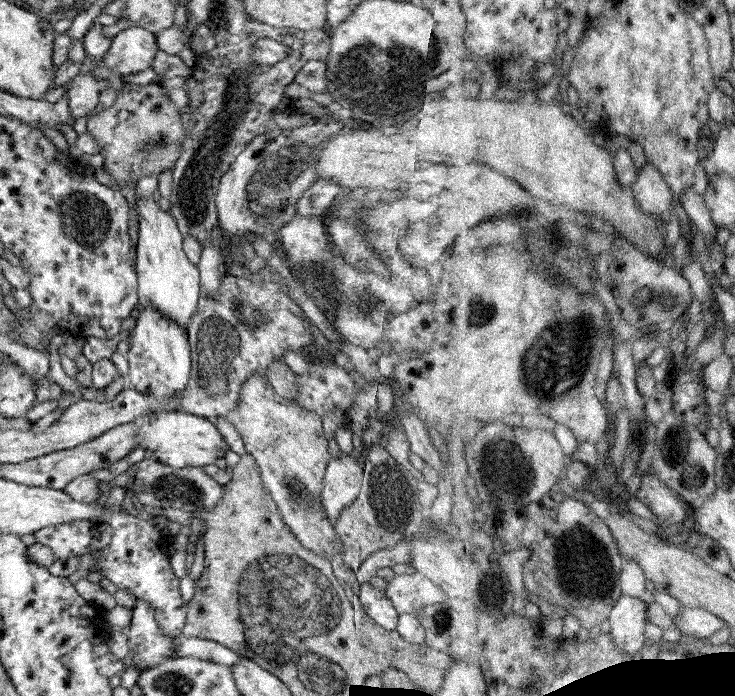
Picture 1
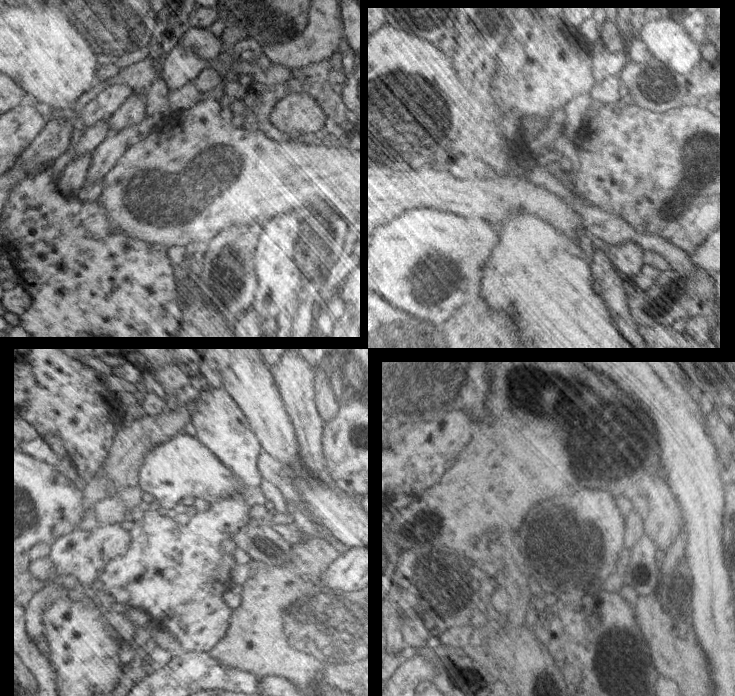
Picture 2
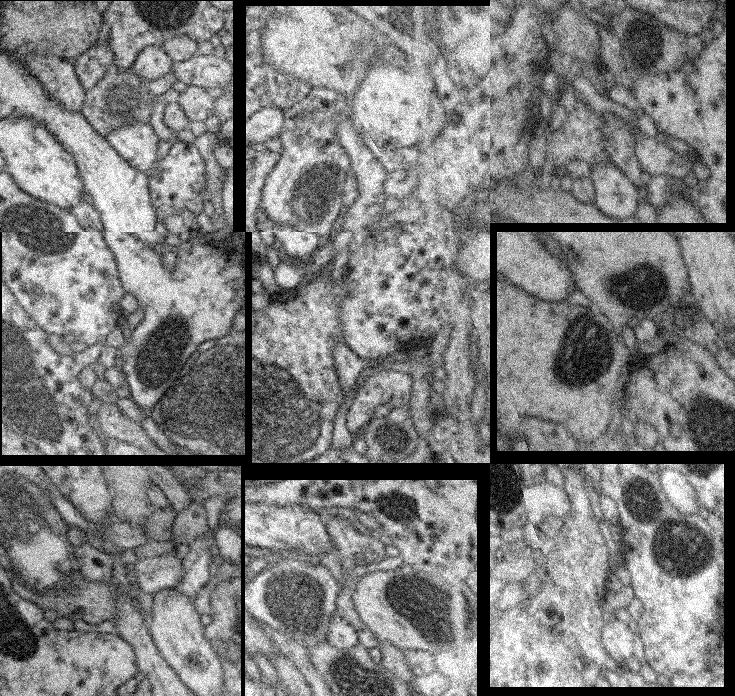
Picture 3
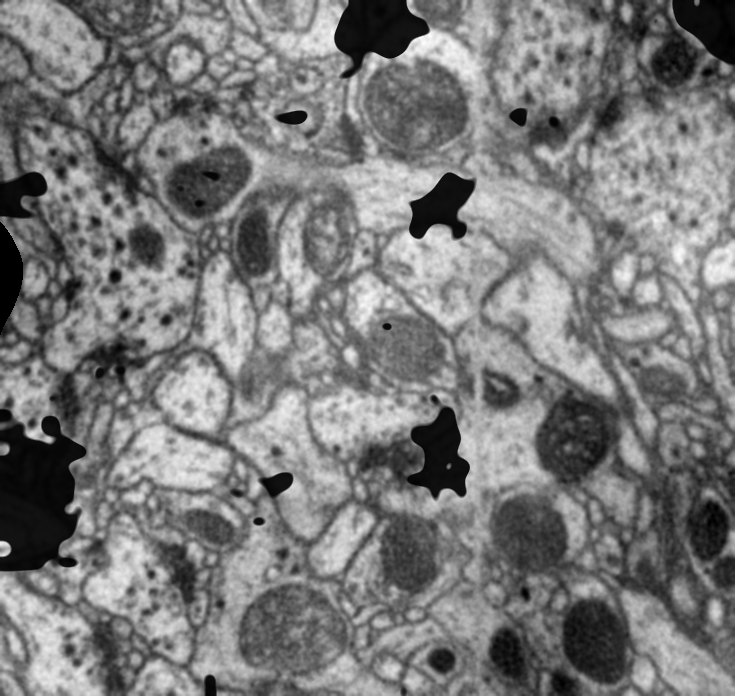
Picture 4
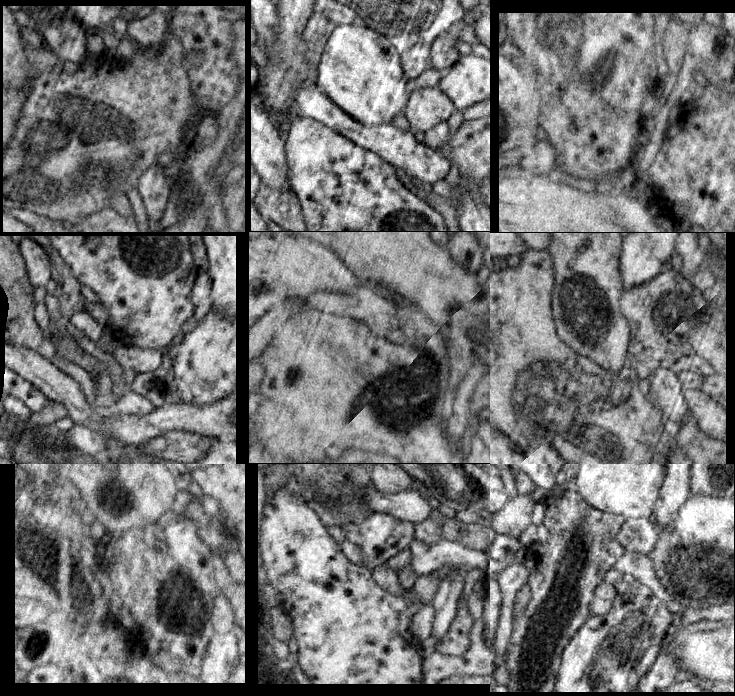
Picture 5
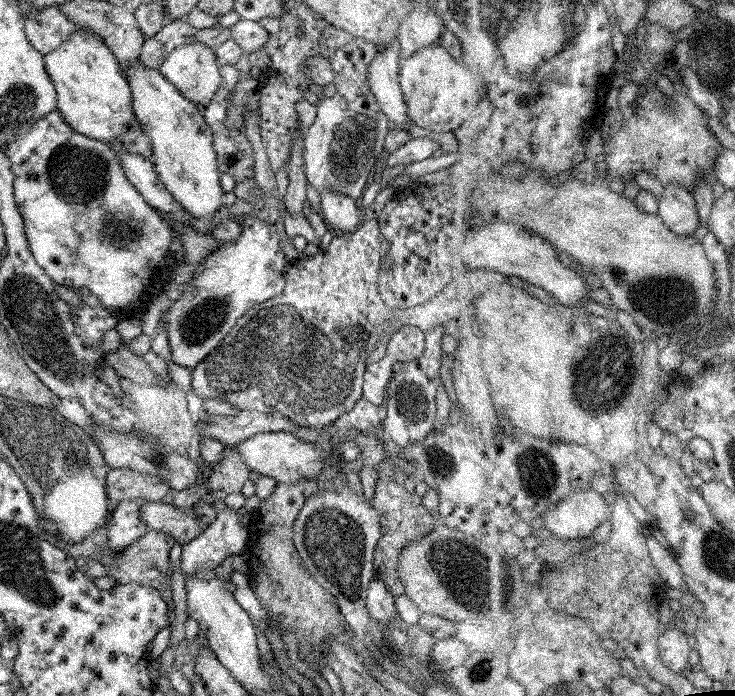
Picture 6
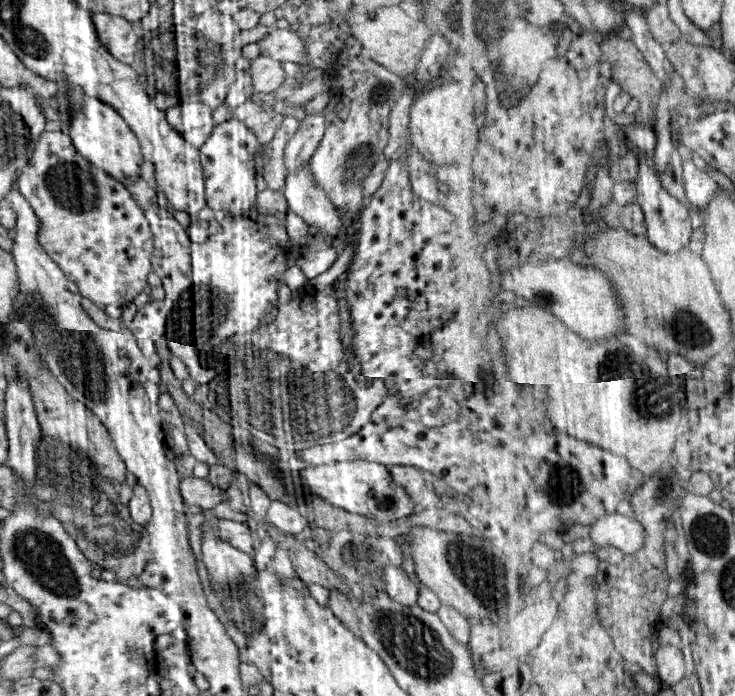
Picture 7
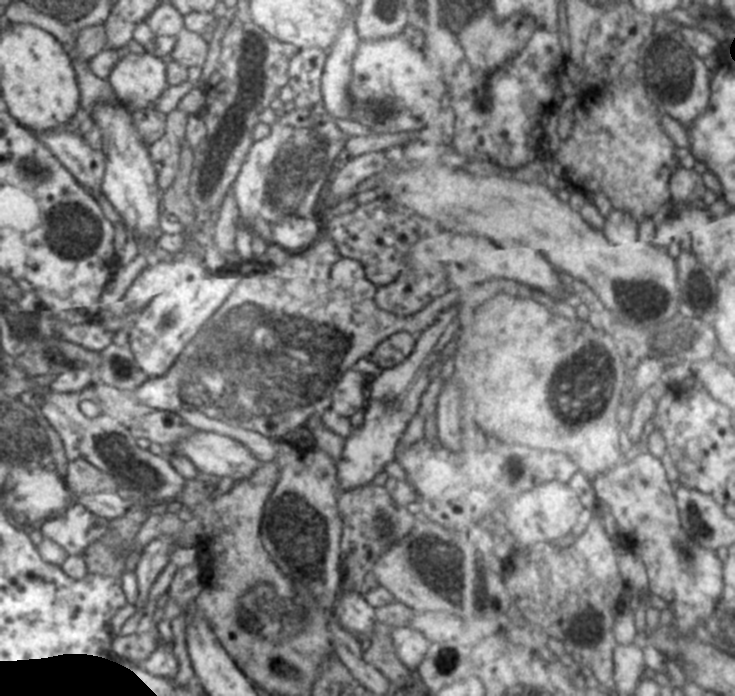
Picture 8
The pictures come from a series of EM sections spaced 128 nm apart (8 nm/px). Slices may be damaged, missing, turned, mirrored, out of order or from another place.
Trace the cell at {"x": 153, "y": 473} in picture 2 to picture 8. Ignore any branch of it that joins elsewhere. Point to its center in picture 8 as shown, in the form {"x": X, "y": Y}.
{"x": 220, "y": 455}

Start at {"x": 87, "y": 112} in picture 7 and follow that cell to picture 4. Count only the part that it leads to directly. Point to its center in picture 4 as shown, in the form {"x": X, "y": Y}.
{"x": 63, "y": 49}

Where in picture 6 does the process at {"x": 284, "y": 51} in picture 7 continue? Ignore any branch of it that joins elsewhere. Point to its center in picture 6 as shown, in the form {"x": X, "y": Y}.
{"x": 265, "y": 3}

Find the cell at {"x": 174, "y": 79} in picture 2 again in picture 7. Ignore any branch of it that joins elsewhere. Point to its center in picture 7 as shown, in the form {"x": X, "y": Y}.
{"x": 193, "y": 121}

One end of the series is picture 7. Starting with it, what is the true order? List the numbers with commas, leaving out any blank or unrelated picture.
7, 3, 6, 8, 5, 1, 4, 2

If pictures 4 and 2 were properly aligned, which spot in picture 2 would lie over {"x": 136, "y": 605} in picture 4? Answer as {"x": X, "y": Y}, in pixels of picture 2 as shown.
{"x": 162, "y": 594}

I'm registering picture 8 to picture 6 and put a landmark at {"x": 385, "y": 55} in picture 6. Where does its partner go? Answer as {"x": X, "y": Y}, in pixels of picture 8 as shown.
{"x": 342, "y": 62}

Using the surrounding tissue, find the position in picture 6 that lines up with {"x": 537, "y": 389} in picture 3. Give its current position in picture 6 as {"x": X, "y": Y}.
{"x": 566, "y": 402}

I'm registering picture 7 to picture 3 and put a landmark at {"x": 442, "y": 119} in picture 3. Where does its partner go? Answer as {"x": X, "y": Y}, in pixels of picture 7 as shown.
{"x": 483, "y": 129}

